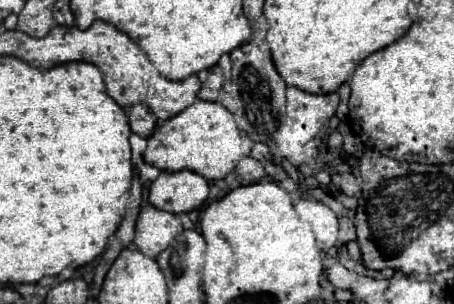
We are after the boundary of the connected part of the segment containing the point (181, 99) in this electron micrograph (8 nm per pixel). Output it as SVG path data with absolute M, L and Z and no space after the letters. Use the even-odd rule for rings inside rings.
M154 72L148 104L158 116L158 120L166 122L172 116L180 114L184 108L192 106L198 100L200 88L202 88L202 80L198 76L190 76L182 82L172 82L166 76Z

